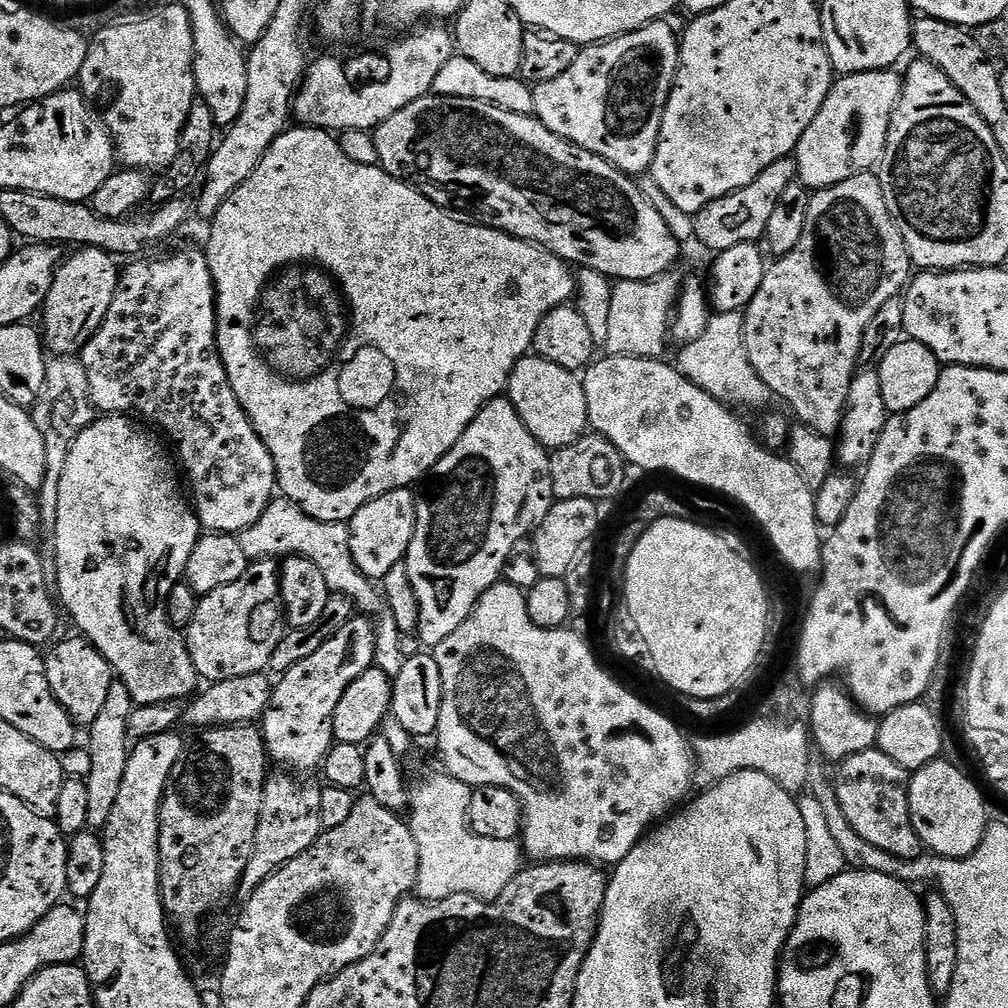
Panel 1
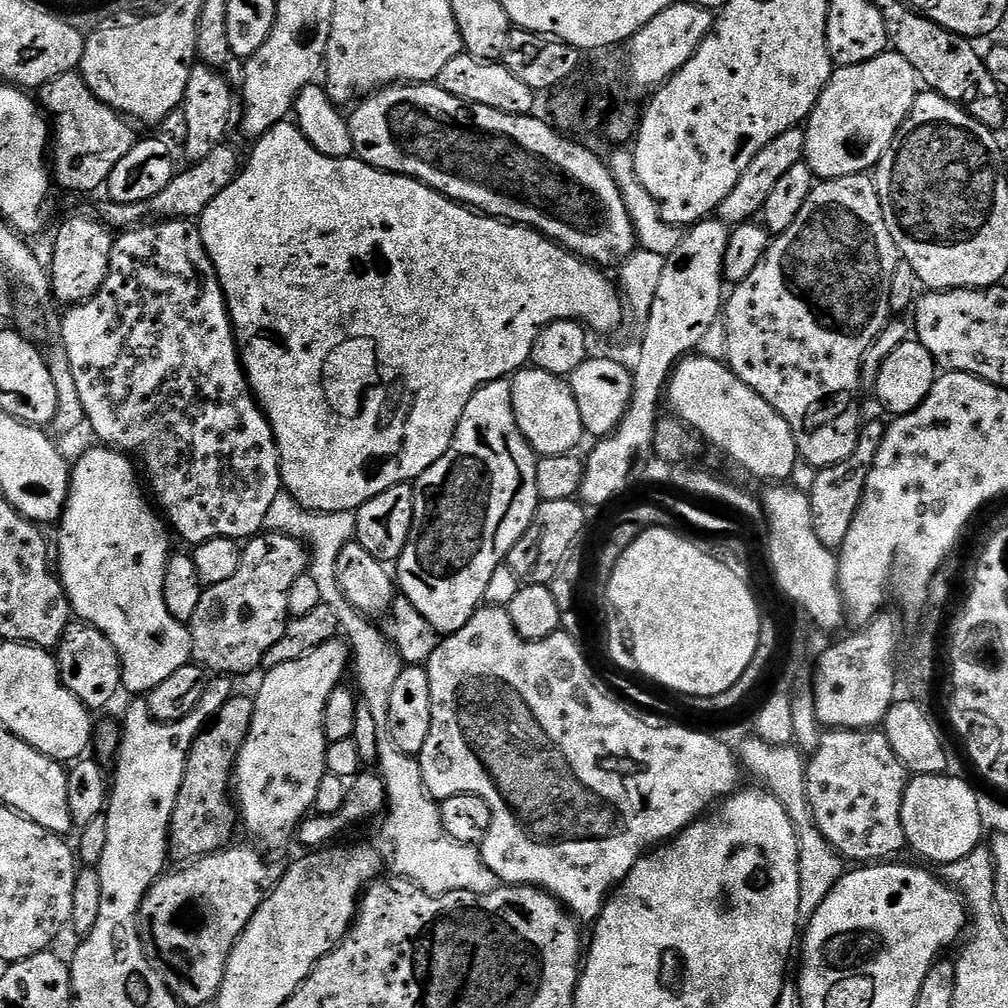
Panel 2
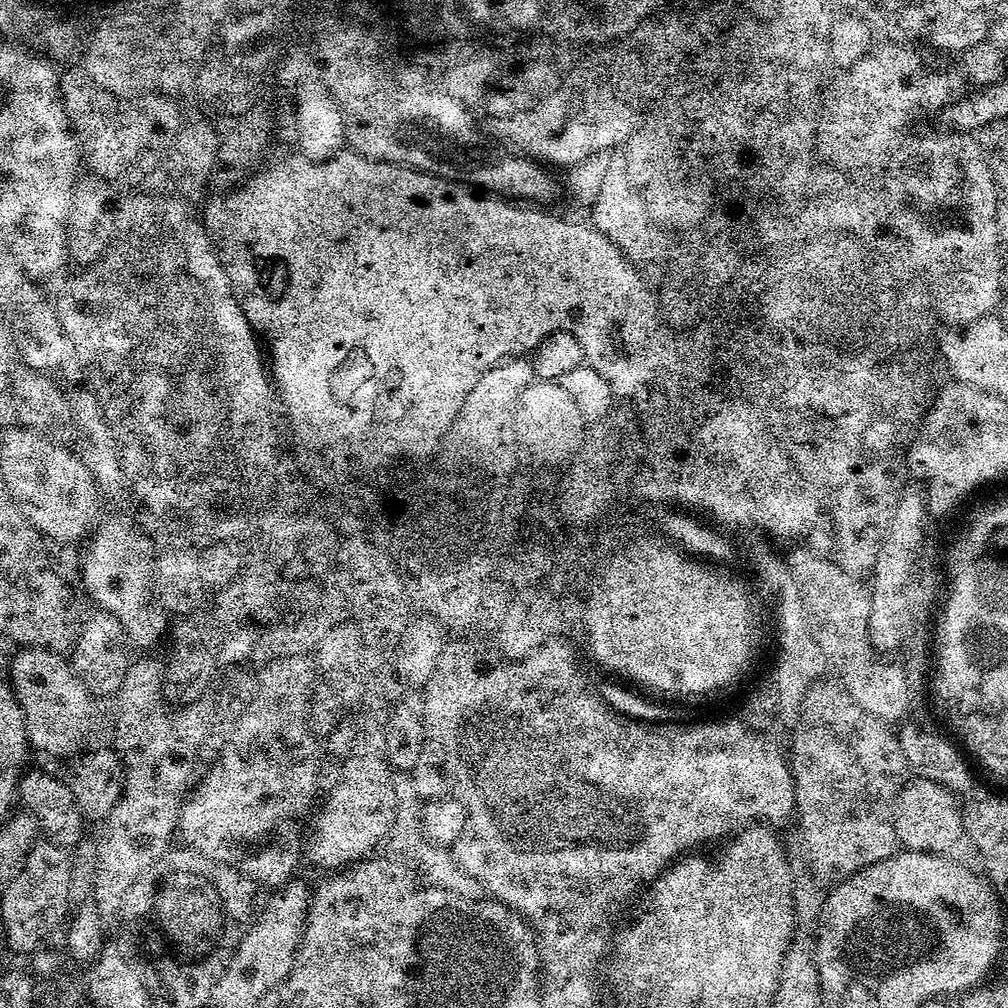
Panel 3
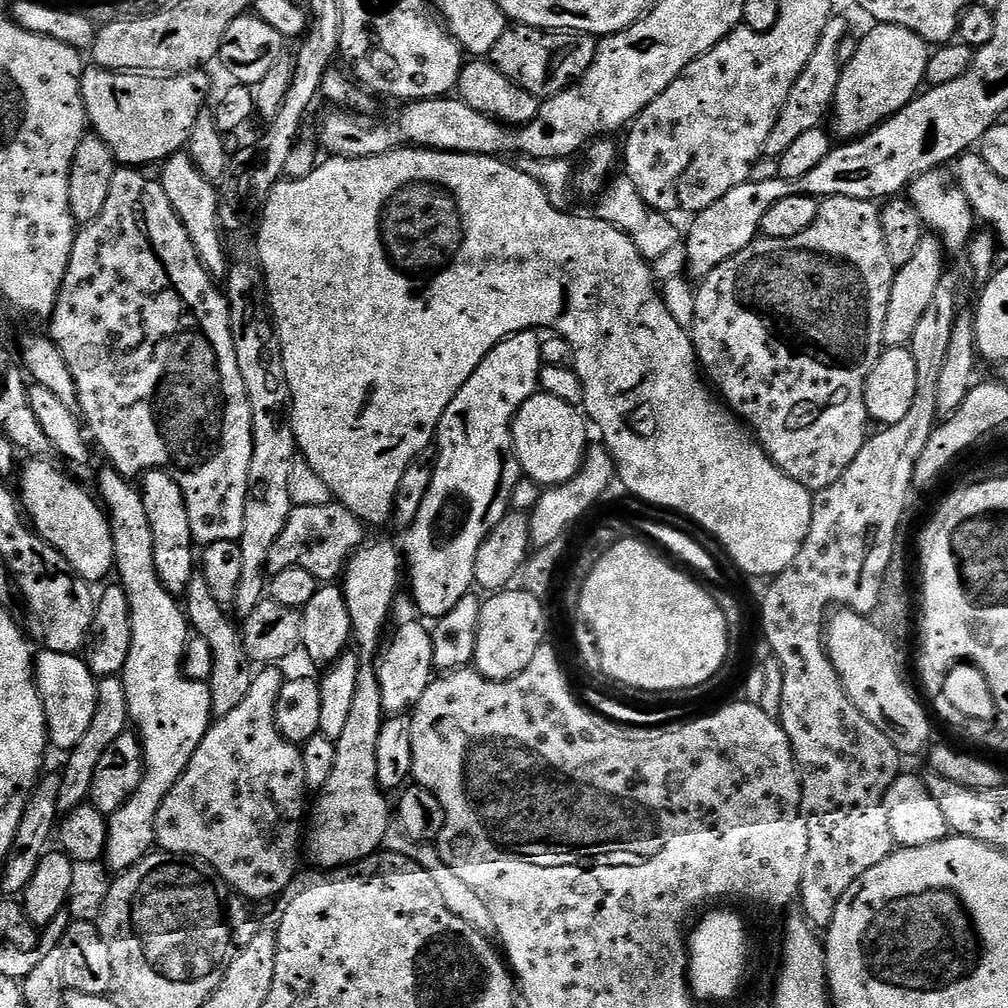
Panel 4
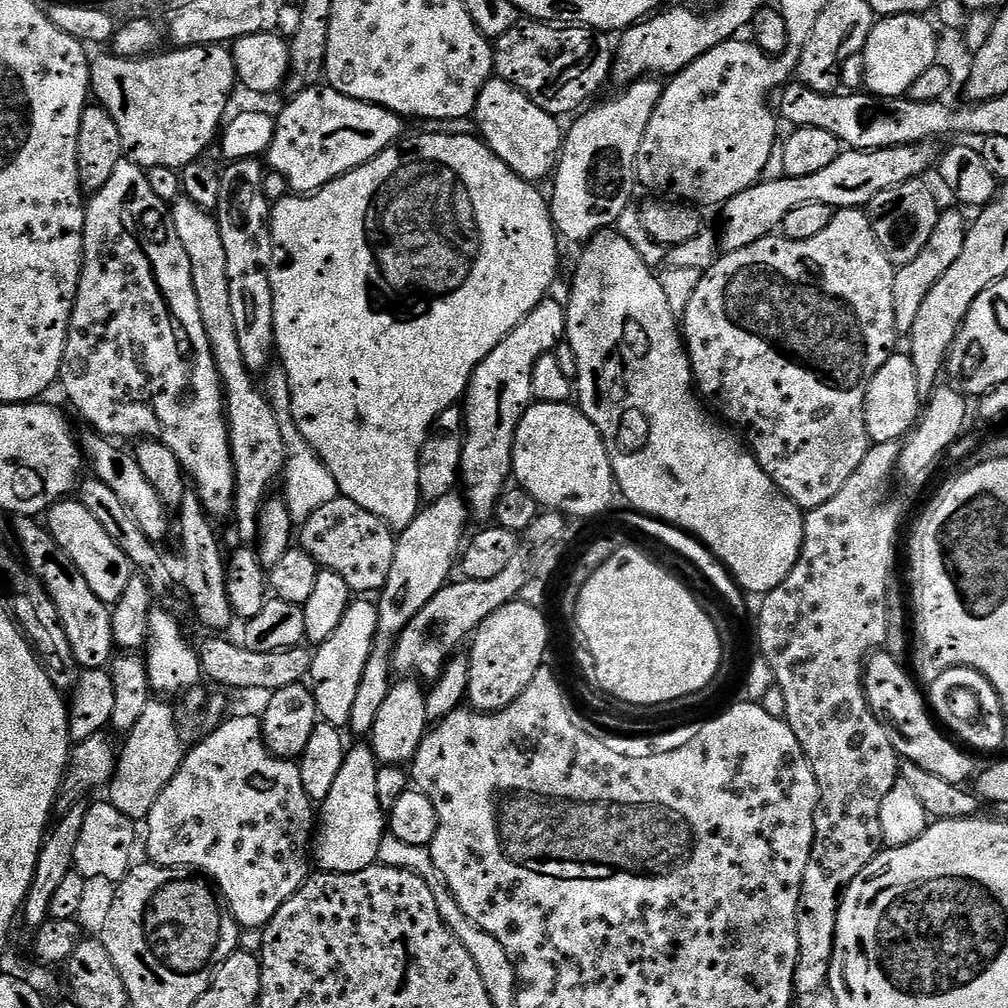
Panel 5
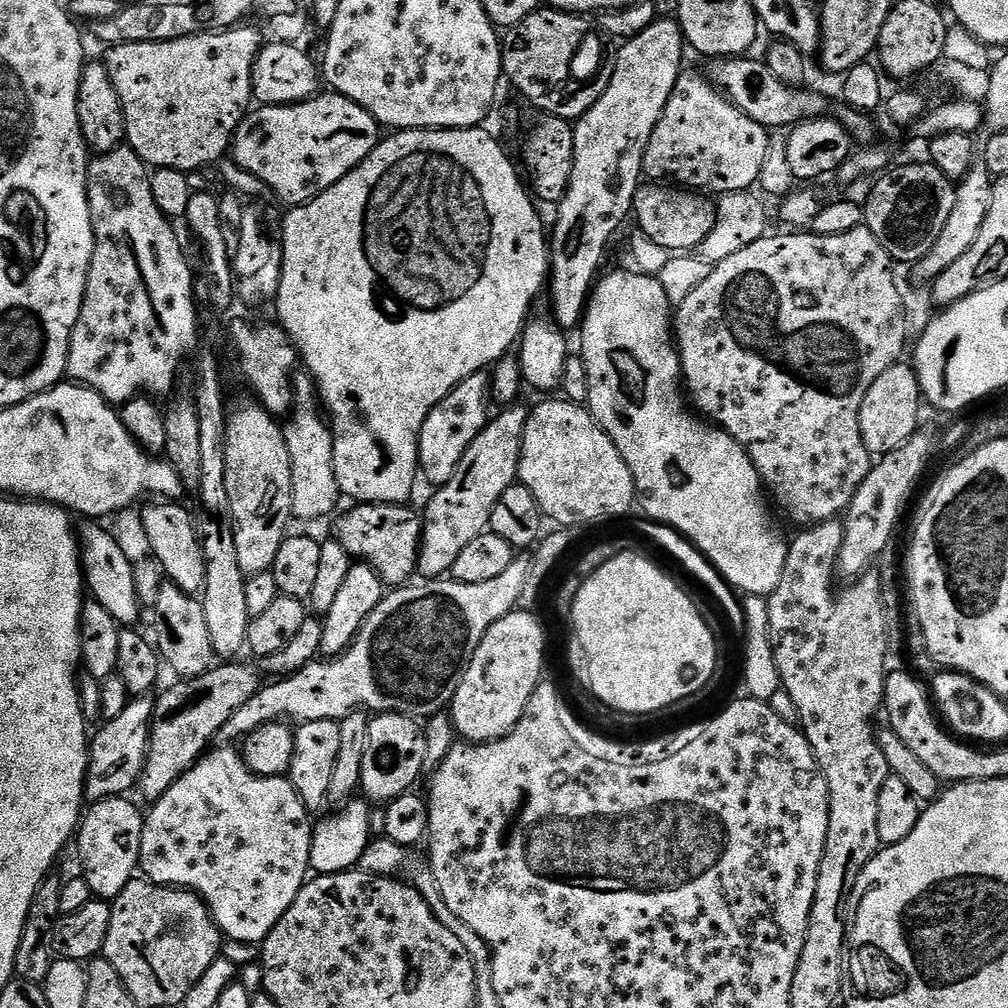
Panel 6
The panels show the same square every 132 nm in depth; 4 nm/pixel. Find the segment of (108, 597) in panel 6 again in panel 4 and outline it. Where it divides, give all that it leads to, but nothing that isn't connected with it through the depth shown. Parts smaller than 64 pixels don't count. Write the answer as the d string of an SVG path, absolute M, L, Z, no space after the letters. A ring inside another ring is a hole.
M35 458L27 461L29 464L24 468L24 478L19 495L22 497L22 508L26 513L33 529L40 533L41 538L50 546L54 546L74 566L74 570L83 580L89 584L99 585L99 580L104 580L108 575L113 575L116 566L116 550L114 548L114 538L112 537L112 525L107 512L98 503L97 497L92 496L76 480L71 480L66 473L50 460L37 460Z

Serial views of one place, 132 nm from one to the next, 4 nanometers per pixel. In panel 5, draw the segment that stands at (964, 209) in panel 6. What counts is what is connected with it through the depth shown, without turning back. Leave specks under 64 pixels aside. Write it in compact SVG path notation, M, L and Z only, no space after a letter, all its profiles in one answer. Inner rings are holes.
M945 207L938 218L938 226L934 226L934 234L930 234L930 239L926 241L926 247L922 254L914 258L906 266L896 270L894 278L894 322L897 333L907 334L914 326L914 318L918 318L918 310L922 307L922 302L926 299L926 294L930 294L930 289L934 287L934 282L954 266L954 261L958 259L958 254L962 254L962 242L966 242L968 233L969 217L964 217L959 212L959 207Z

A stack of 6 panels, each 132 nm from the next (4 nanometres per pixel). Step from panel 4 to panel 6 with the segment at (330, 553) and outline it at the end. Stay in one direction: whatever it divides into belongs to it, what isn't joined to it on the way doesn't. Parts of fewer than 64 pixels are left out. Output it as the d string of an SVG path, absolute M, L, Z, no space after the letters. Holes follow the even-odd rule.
M357 503L349 512L342 512L335 517L334 538L353 561L370 565L388 586L409 583L417 575L420 535L424 529L419 511L415 512L408 504Z

